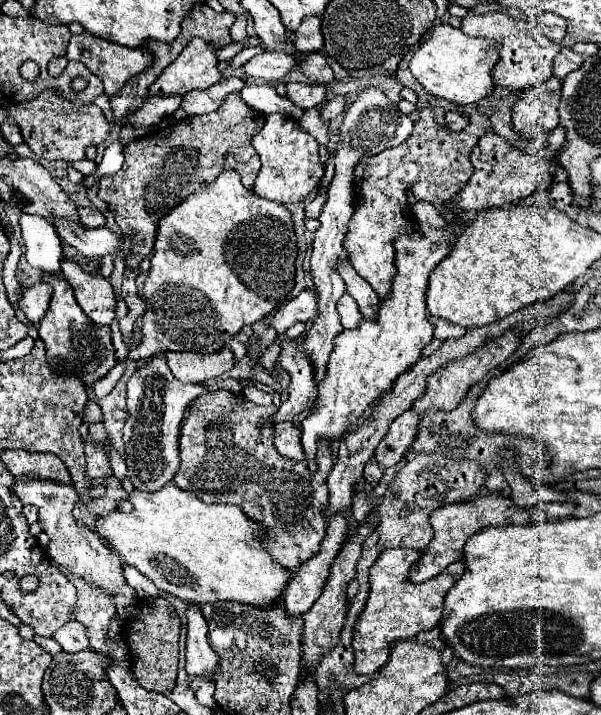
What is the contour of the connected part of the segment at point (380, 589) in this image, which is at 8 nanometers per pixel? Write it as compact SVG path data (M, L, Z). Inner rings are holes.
M393 548L385 550L381 558L371 568L371 598L367 600L367 610L363 610L359 624L355 624L355 672L357 674L375 674L389 660L391 644L411 640L423 630L431 630L439 624L443 614L443 600L449 588L463 576L465 562L457 560L447 566L439 576L413 584L409 582L409 568L419 560L419 550Z

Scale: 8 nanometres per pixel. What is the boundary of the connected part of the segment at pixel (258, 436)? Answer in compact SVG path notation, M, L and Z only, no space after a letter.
M231 390L199 396L181 428L181 466L173 482L201 500L235 504L249 518L265 522L267 550L271 550L271 556L281 566L295 572L297 566L317 554L325 536L325 510L329 506L325 480L335 458L319 454L319 470L311 474L305 462L281 456L273 446L275 424L271 414L275 412L275 404L257 406L253 402L237 402Z

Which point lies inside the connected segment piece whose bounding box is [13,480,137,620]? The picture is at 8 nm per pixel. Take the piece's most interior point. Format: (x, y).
(83, 552)

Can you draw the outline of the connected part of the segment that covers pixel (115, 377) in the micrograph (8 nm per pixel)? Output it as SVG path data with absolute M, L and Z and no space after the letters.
M125 363L117 364L103 378L93 384L93 390L98 399L106 397L116 386L125 370Z

